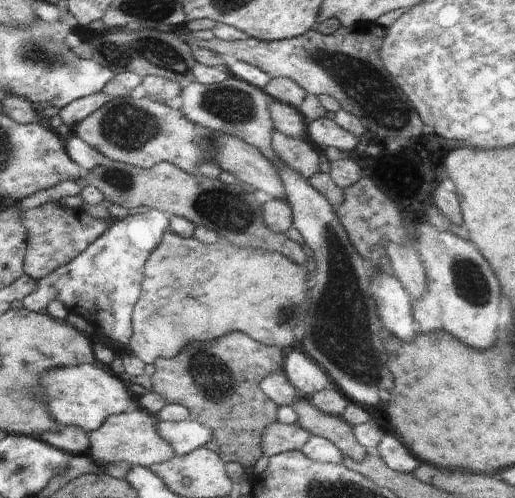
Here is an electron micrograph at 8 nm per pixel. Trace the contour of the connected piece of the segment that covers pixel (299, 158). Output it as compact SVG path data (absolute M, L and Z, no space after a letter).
M279 130L271 133L271 147L279 157L279 161L287 162L299 173L309 179L314 173L319 172L320 155L307 141L298 136L288 136Z

